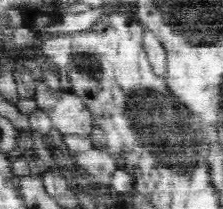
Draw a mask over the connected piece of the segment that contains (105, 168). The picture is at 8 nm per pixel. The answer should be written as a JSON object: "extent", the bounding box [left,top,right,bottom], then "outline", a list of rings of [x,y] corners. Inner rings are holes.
{"extent":[70,148,118,189],"outline":[[[92,148],[85,152],[71,153],[70,158],[75,160],[77,169],[91,174],[97,183],[109,189],[109,177],[118,169],[116,160],[109,152]]]}

